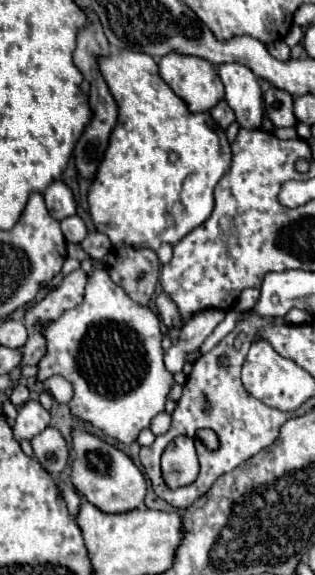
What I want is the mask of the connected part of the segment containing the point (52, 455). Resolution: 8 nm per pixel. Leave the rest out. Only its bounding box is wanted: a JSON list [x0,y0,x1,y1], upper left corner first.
[31,426,69,474]

